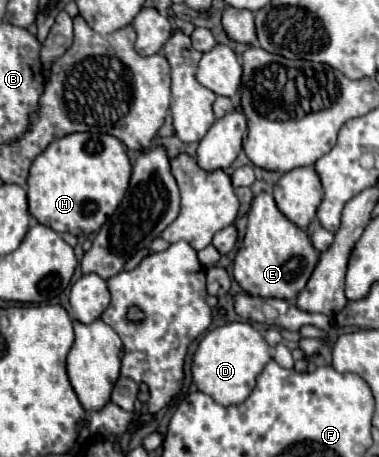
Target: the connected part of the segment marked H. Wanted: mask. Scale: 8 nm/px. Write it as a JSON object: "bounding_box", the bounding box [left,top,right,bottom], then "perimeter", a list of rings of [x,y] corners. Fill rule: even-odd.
{"bounding_box":[28,132,132,236],"perimeter":[[[76,132],[52,142],[36,156],[28,176],[30,214],[56,232],[86,236],[114,214],[124,198],[132,174],[126,146],[110,134]]]}

